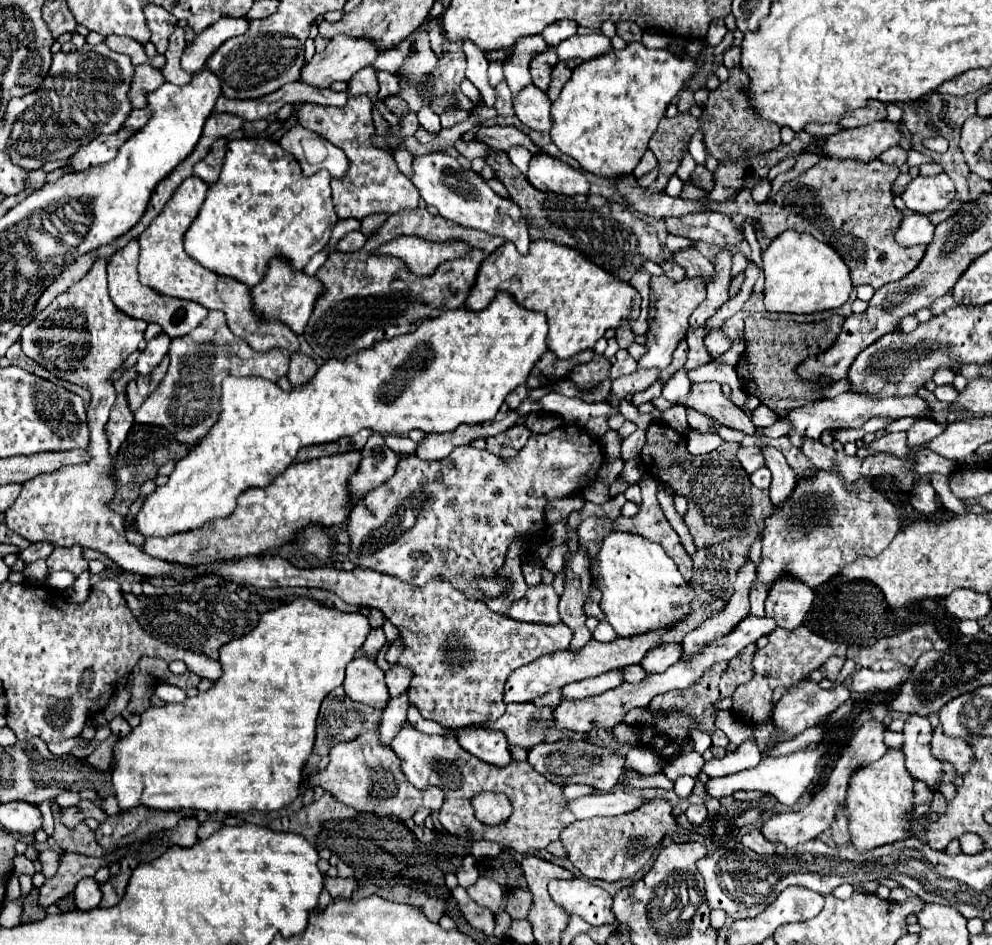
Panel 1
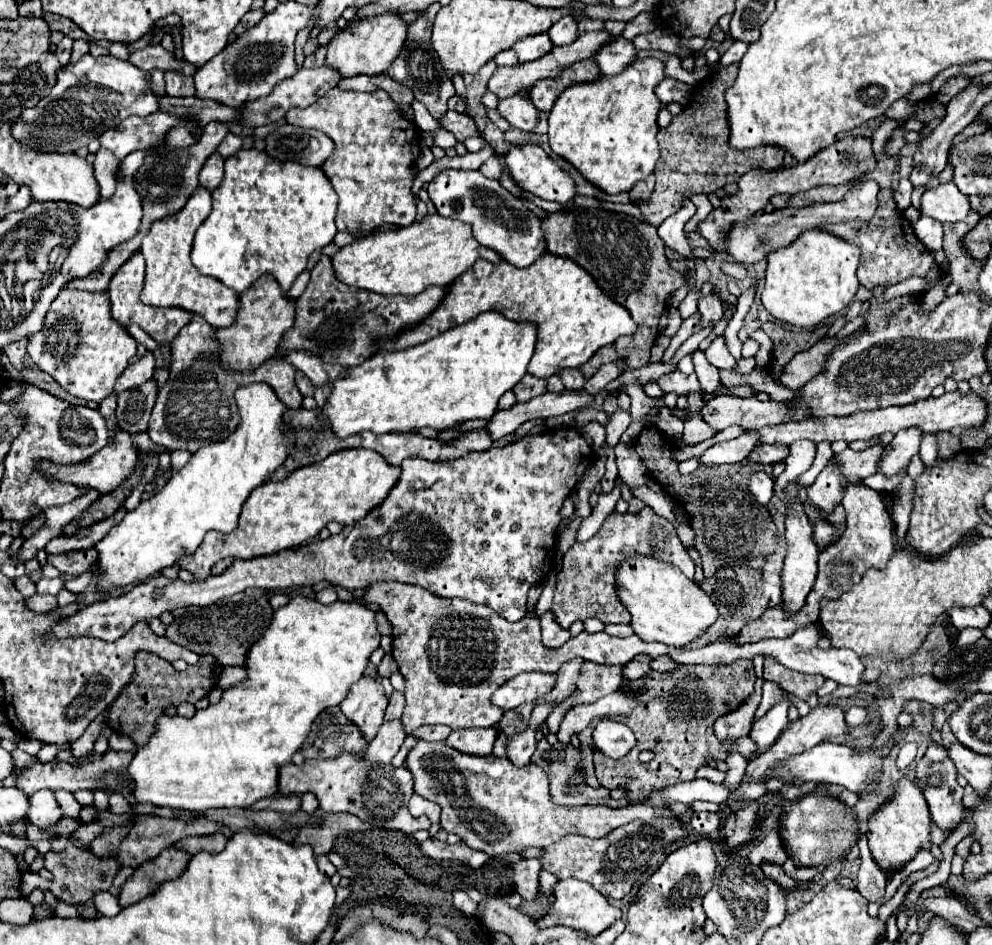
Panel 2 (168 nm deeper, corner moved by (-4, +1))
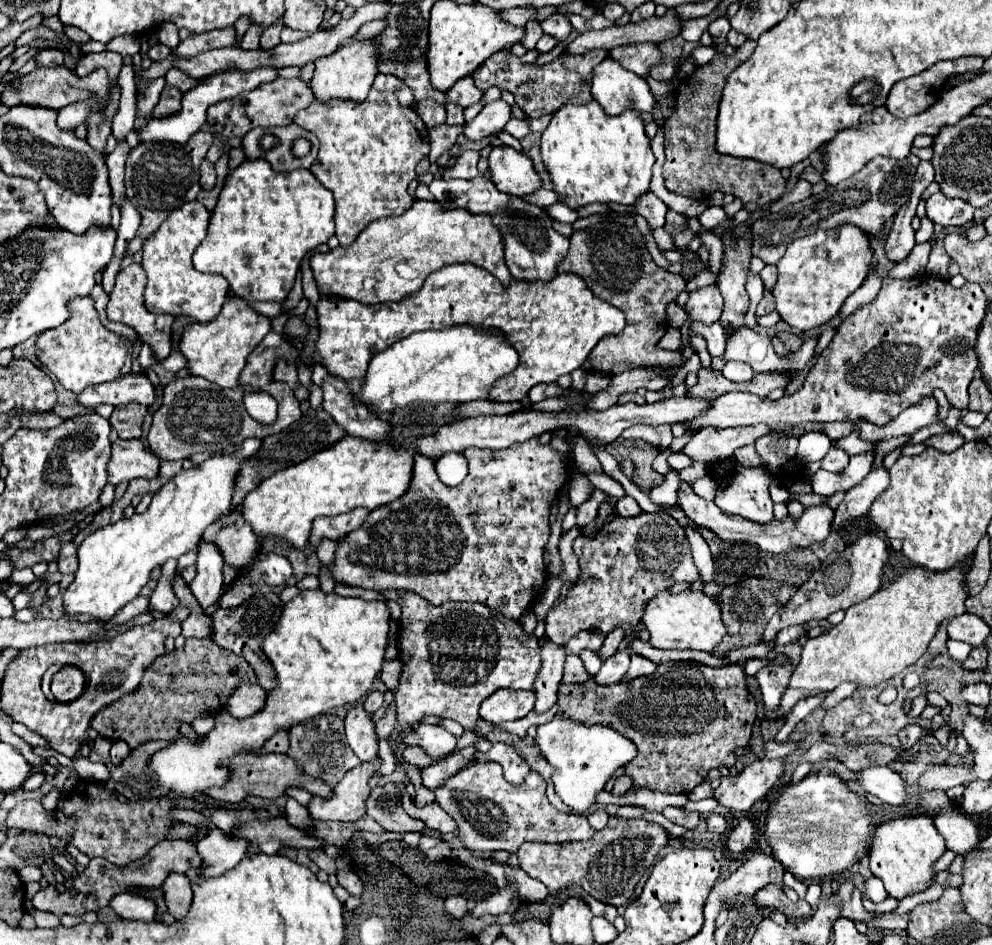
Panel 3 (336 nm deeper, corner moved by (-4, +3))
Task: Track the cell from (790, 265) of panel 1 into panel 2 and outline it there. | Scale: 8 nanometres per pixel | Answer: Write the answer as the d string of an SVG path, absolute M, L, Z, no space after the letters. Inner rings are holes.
M810 230L802 234L792 246L774 250L768 256L766 284L762 290L764 308L782 322L798 328L810 328L824 318L844 310L858 292L856 268L860 262L860 248L824 230Z

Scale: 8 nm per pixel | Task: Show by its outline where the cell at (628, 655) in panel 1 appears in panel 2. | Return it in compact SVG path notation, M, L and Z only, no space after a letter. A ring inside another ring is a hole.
M518 674L492 694L492 704L502 712L516 710L548 694L556 682L556 674Z

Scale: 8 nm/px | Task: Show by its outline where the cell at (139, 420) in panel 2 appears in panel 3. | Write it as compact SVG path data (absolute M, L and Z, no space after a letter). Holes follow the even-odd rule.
M126 404L124 408L114 408L110 416L110 424L116 428L120 438L140 438L140 426L148 408L140 408L140 404Z

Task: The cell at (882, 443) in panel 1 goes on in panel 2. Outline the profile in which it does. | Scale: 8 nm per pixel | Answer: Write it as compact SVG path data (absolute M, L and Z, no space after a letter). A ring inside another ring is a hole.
M874 444L864 452L846 448L844 452L834 454L816 482L808 488L808 502L826 514L832 514L844 498L844 486L874 474L882 452L884 446Z

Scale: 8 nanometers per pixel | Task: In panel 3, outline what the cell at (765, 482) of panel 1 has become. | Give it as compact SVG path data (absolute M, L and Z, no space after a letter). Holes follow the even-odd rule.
M744 468L740 472L732 474L732 480L728 480L728 484L720 484L716 490L716 498L714 502L718 504L718 508L726 514L738 514L746 520L752 522L760 522L766 524L774 518L772 514L772 498L770 498L770 476L764 468Z

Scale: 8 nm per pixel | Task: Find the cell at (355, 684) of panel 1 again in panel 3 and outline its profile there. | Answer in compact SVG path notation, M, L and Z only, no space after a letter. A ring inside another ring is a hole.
M354 704L346 718L346 740L360 760L374 760L378 754L378 738L372 722L372 714L362 704Z

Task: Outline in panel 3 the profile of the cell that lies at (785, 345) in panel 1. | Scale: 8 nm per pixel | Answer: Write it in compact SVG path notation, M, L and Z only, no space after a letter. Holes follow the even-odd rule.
M780 332L780 334L778 334L778 338L784 342L784 346L786 346L790 352L798 350L798 348L802 346L802 342L804 342L798 334L792 334L792 332Z

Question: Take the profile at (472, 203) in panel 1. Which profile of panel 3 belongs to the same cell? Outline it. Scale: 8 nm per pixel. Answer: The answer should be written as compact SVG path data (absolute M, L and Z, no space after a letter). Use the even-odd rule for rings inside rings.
M478 176L472 180L434 178L430 184L430 192L442 208L464 208L472 214L486 214L492 218L502 236L506 266L514 278L550 280L556 276L556 266L566 256L570 244L568 238L560 236L552 228L552 220L550 216L546 216L544 208L526 202L526 198L522 196L508 196L506 192L500 192L496 184L492 184L492 180L488 180L486 176Z

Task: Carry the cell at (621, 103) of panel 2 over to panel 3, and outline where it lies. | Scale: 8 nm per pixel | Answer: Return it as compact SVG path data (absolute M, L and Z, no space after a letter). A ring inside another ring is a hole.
M596 100L582 106L564 104L542 132L540 150L554 182L554 192L558 192L570 208L592 202L636 204L638 196L650 186L652 166L656 162L640 112L630 108L620 116L608 116Z

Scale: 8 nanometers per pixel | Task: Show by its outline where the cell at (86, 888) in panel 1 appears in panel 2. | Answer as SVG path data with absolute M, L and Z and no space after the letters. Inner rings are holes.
M100 892L100 894L96 894L94 904L96 904L96 910L98 910L102 916L116 916L116 914L122 910L118 898L112 896L110 892Z

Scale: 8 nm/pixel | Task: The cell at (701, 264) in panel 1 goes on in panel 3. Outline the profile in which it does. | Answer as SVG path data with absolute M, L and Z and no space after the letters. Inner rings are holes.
M714 322L714 324L692 324L692 330L694 330L694 334L700 334L702 338L706 338L708 352L712 356L722 356L724 354L726 336L724 336L724 328L720 328L720 322Z

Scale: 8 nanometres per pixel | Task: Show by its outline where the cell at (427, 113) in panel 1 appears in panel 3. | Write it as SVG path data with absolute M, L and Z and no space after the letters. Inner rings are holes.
M464 150L458 154L456 162L450 166L450 174L452 178L474 178L480 172L476 172L476 162L478 162L480 154L474 150Z

